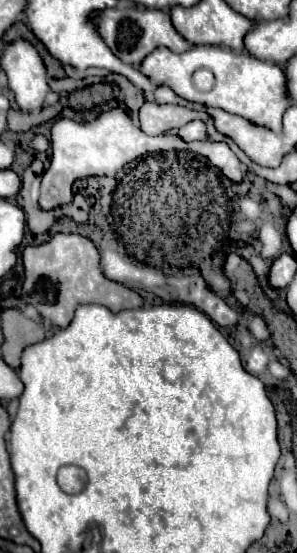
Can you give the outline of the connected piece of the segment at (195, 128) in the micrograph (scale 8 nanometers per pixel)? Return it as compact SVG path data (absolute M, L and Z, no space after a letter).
M195 119L187 125L183 125L177 135L185 141L197 141L197 139L207 139L207 129L205 129L205 123L201 119Z

